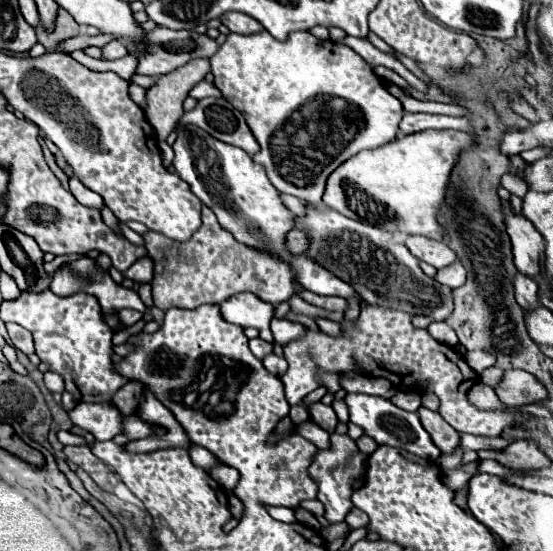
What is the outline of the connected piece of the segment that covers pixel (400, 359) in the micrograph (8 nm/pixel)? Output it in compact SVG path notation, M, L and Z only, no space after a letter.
M361 301L361 315L357 321L343 319L341 333L337 337L325 335L323 331L307 329L303 339L287 343L283 347L283 357L289 363L287 373L281 377L285 385L285 395L289 405L299 405L301 399L321 387L319 371L327 373L349 373L361 371L369 377L385 377L399 391L419 391L421 385L427 385L431 393L439 397L439 415L459 433L471 435L489 435L499 437L505 429L527 427L527 419L519 409L477 409L469 403L467 393L473 383L479 381L479 375L467 365L465 357L445 343L435 341L425 329L411 325L411 315L405 311L395 311L391 307L373 307L367 301Z

